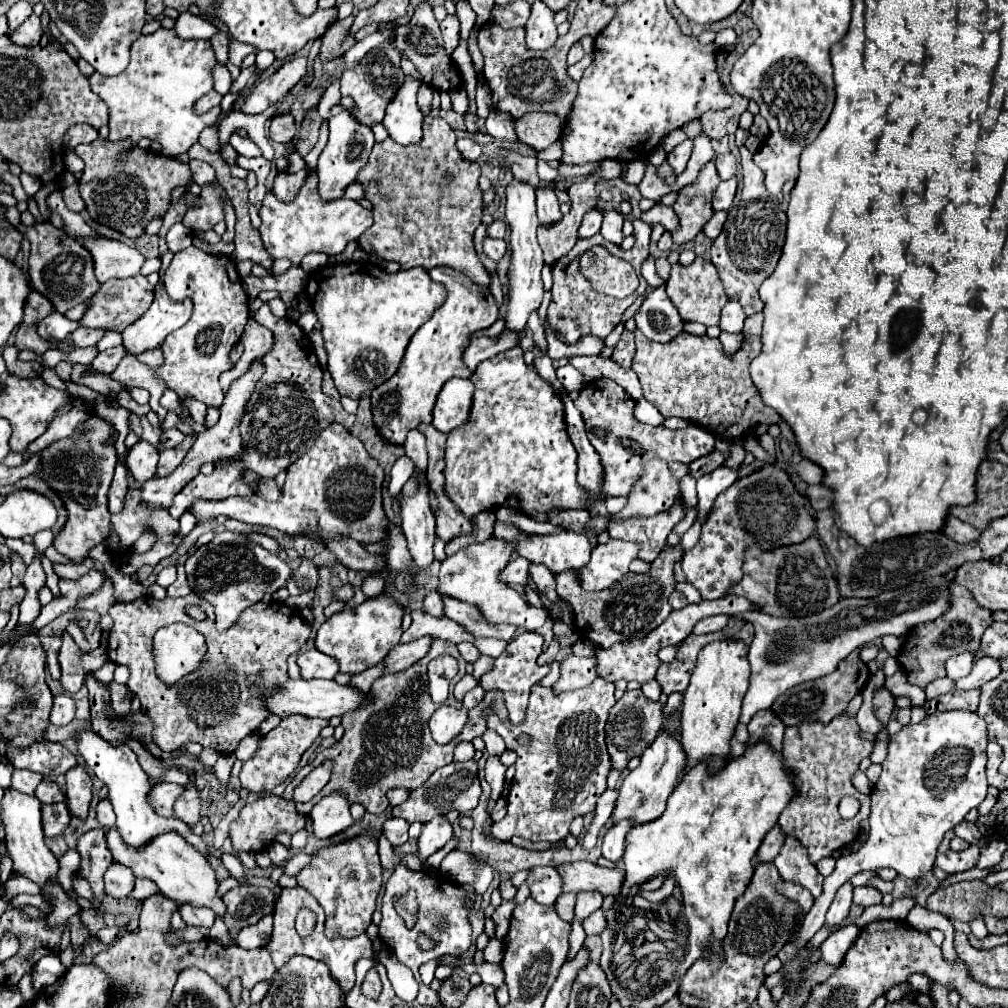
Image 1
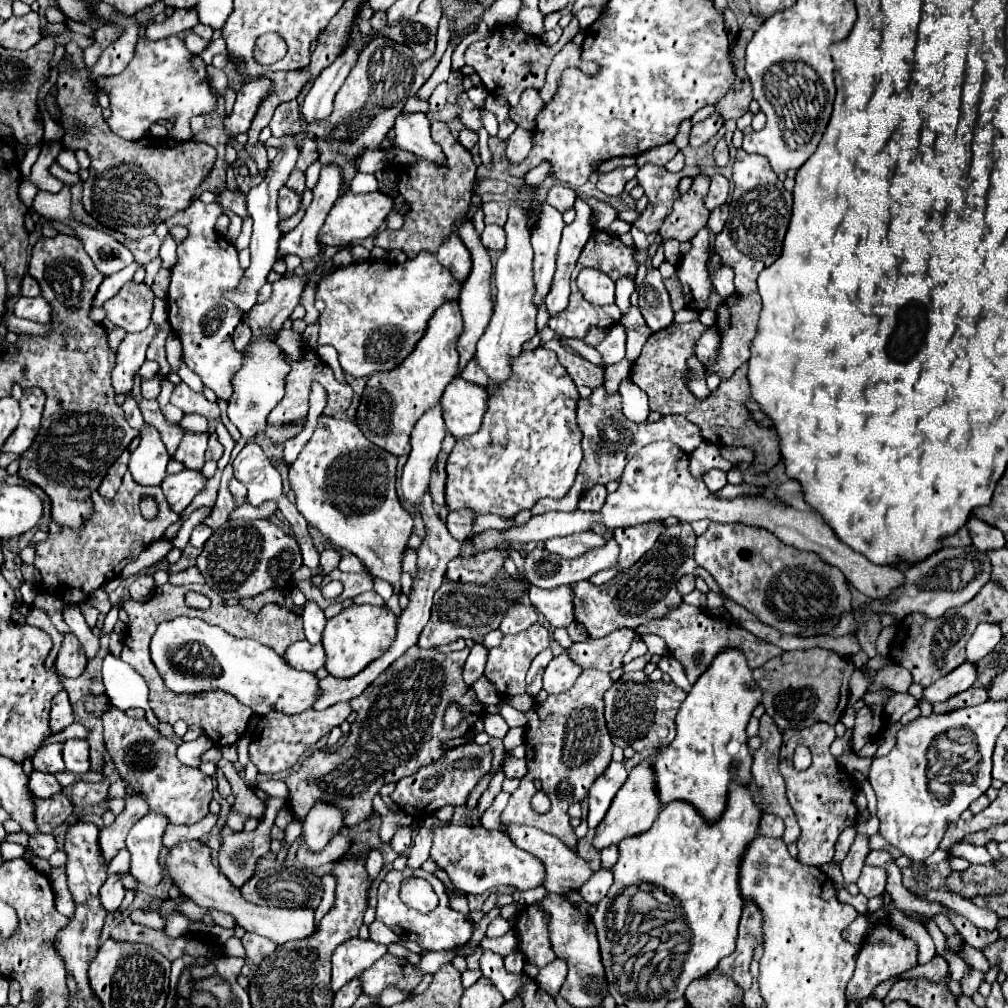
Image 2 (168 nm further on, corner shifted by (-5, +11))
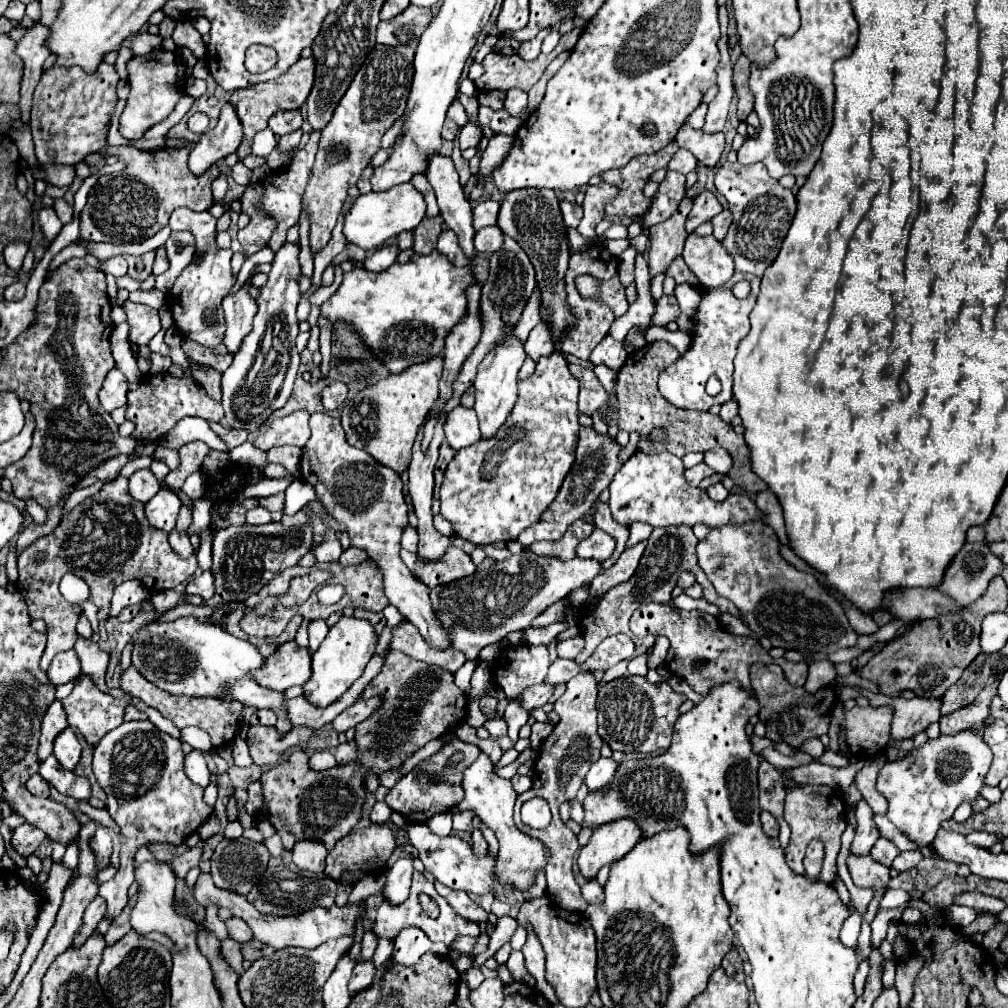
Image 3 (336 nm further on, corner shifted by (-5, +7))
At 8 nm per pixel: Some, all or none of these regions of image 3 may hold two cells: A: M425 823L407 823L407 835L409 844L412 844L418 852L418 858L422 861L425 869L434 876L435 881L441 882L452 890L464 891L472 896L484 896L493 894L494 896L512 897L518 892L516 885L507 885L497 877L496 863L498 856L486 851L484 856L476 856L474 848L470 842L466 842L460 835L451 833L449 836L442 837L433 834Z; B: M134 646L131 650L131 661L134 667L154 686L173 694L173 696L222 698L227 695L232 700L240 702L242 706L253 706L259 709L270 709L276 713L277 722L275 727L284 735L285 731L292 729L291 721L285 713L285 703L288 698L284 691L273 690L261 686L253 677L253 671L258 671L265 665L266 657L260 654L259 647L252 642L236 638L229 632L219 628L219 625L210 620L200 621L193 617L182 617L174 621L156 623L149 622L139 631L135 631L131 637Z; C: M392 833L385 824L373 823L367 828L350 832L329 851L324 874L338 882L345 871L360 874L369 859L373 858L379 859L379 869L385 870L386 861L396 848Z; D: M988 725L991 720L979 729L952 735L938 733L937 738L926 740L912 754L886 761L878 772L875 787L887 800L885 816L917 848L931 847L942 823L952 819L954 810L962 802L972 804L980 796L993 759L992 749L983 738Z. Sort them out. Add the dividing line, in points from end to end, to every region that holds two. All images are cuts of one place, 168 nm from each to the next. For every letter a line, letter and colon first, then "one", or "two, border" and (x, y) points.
A: one
B: one
C: one
D: one

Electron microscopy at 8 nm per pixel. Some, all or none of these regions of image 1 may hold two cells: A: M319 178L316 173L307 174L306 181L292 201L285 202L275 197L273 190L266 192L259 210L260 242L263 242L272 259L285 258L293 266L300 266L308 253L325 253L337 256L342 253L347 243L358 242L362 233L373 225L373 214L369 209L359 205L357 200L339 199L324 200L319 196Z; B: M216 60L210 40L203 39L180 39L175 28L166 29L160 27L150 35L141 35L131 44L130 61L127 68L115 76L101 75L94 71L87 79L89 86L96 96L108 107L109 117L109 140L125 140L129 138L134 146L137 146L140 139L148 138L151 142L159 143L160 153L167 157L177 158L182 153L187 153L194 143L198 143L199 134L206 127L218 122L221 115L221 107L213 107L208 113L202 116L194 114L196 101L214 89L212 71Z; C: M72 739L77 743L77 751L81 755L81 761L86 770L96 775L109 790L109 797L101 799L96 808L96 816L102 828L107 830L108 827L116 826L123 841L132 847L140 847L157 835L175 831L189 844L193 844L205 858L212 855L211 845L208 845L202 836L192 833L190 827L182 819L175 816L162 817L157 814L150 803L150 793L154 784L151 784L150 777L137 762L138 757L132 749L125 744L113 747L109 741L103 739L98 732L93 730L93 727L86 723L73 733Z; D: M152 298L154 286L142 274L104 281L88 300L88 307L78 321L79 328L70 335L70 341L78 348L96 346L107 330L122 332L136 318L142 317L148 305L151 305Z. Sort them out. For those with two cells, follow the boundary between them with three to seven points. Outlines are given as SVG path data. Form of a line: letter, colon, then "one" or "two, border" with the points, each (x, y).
A: one
B: one
C: two, border (109, 797), (113, 811), (116, 825)
D: two, border (79, 326), (93, 327), (106, 330)

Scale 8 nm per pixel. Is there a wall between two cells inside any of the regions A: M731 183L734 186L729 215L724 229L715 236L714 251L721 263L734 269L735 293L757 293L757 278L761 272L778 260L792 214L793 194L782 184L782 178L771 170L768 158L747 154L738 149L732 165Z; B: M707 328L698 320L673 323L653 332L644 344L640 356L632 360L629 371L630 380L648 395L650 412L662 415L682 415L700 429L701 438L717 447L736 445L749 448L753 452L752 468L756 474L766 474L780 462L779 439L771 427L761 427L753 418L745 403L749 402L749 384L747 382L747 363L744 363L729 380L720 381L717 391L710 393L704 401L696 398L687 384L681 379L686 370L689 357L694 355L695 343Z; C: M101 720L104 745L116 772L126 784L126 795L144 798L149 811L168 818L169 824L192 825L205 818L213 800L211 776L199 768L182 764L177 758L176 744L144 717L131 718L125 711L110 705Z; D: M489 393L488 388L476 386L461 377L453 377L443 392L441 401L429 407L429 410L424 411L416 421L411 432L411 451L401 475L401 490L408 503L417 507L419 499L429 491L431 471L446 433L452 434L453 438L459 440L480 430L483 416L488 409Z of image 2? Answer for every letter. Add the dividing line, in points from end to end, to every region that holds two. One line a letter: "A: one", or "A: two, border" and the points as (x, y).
A: one
B: one
C: one
D: two, border (441, 401), (442, 418), (447, 432)

